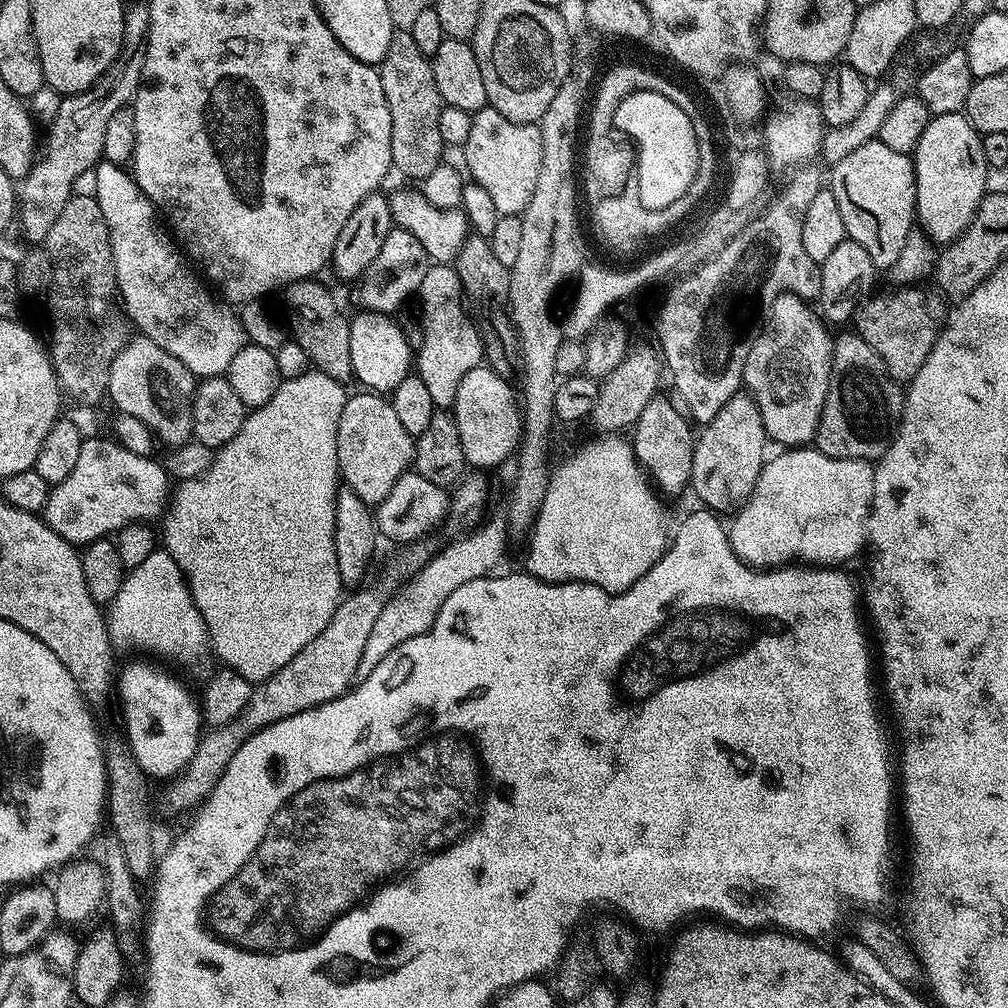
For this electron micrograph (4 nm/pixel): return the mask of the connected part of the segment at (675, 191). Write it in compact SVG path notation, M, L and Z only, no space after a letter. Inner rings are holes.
M637 90L629 92L628 97L618 106L613 122L615 131L623 134L634 145L634 170L638 174L638 197L641 205L651 211L662 210L682 198L694 182L699 168L699 140L694 134L694 124L690 122L690 118L686 118L686 110L682 110L682 106L674 106L670 98L662 98L660 92Z

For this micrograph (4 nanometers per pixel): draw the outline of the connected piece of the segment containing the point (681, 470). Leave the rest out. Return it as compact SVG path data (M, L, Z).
M657 394L646 403L646 408L642 410L634 425L632 433L636 433L630 436L630 443L636 451L636 460L649 477L672 496L678 495L683 488L685 491L692 478L694 434L688 430L687 423L689 424L689 421L674 410L667 395Z

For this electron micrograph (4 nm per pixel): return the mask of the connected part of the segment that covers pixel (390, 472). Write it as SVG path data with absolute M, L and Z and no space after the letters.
M360 390L357 396L349 395L344 402L342 418L338 418L338 476L348 489L369 506L378 505L398 477L413 464L414 437L406 434L395 416L391 399L371 390Z

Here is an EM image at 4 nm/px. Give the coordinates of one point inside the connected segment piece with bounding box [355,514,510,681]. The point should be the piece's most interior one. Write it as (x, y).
(413, 609)

